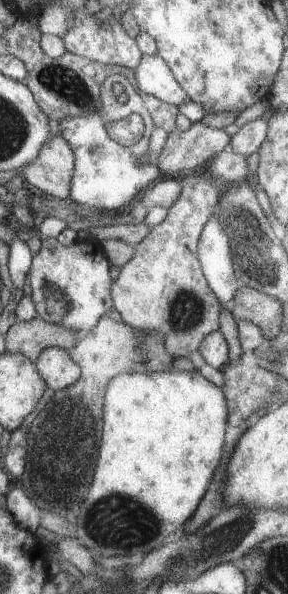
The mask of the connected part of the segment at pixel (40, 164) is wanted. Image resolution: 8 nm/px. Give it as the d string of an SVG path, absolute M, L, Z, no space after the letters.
M61 135L51 136L34 160L19 171L20 175L48 196L69 200L74 166L73 147Z

